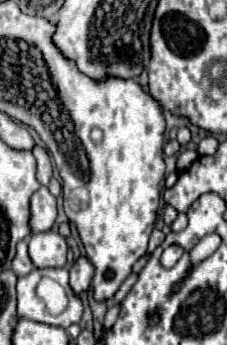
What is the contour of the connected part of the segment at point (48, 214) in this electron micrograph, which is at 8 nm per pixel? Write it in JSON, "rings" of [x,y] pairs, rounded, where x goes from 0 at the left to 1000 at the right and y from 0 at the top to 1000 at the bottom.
{"rings":[[[172,542],[137,565],[137,670],[181,675],[216,670],[251,629],[242,571],[216,559],[207,542]]]}

